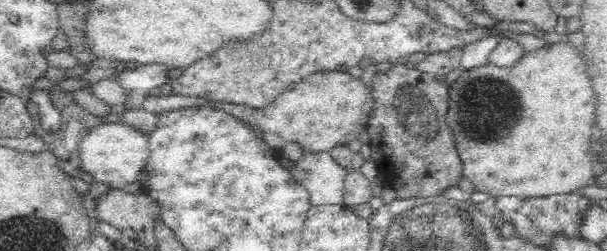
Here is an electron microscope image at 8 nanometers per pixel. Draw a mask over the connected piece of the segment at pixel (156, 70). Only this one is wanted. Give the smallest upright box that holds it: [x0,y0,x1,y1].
[113,65,170,96]

